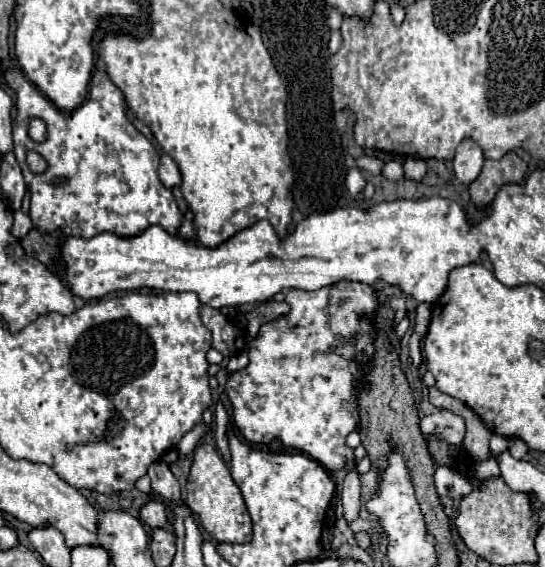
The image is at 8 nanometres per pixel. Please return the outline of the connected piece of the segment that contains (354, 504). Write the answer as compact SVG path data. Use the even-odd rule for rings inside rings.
M355 458L349 464L351 468L347 470L341 488L341 506L343 506L343 518L347 522L355 522L359 518L359 508L361 508L361 480L355 468Z

